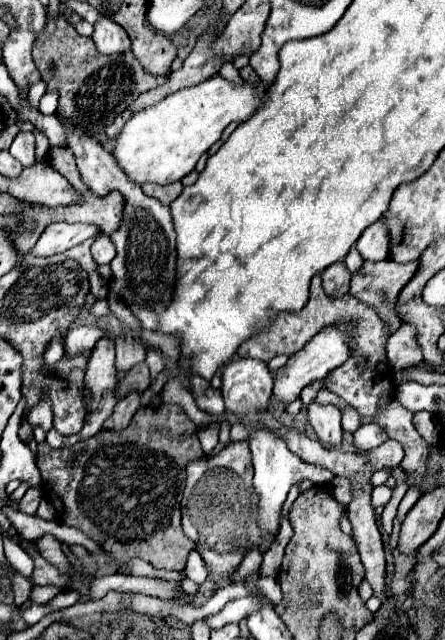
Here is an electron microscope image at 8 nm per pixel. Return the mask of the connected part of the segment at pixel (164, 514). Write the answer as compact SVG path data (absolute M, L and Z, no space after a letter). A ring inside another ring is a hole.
M161 404L157 408L153 406L139 408L131 424L121 432L101 430L97 432L97 436L89 438L87 442L75 444L73 448L53 450L47 442L43 442L37 446L37 466L43 478L45 498L55 506L59 522L79 528L85 536L89 536L103 550L107 550L119 562L121 568L127 566L125 562L141 558L157 570L183 572L189 552L195 550L195 544L189 538L185 538L181 530L181 508L179 508L185 486L187 450L189 462L205 456L193 432L195 424L187 418L181 406ZM73 456L75 464L67 466L67 462Z

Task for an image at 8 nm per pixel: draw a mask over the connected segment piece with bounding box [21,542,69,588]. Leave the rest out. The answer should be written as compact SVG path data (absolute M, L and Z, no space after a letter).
M21 542L21 548L33 558L33 574L31 574L31 578L29 578L29 582L31 582L31 586L47 586L47 584L55 584L55 586L65 586L67 584L67 580L69 580L69 576L65 574L65 576L61 576L59 572L57 572L57 568L53 568L49 562L45 562L45 558L41 558L41 554L35 550L35 548L31 548L31 546L27 546L27 542Z

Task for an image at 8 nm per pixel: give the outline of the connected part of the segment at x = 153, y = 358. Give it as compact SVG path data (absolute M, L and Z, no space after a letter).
M149 348L145 362L149 366L151 380L155 380L163 370L163 358L161 358L161 354L157 354L153 348Z

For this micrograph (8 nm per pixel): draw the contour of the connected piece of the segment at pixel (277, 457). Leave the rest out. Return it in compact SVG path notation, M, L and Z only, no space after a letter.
M259 426L261 430L255 432L251 438L249 438L249 446L251 446L251 454L253 454L253 466L255 466L255 476L253 476L253 488L259 496L259 528L263 530L263 536L267 534L277 534L279 532L279 526L281 526L281 508L283 508L283 502L287 498L287 492L293 484L297 484L299 480L307 478L311 480L315 486L323 486L327 484L333 474L329 474L329 470L325 468L319 468L319 466L313 466L313 464L307 464L303 462L301 458L297 458L287 446L285 442L273 434L273 432L263 432L267 428Z

